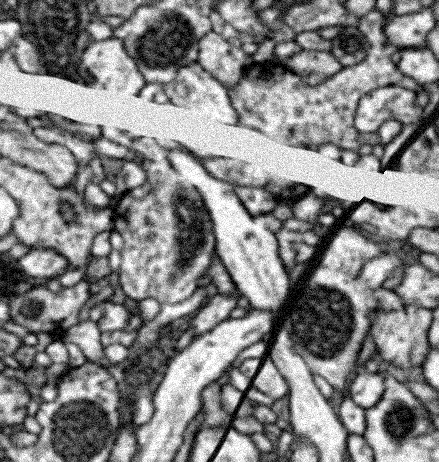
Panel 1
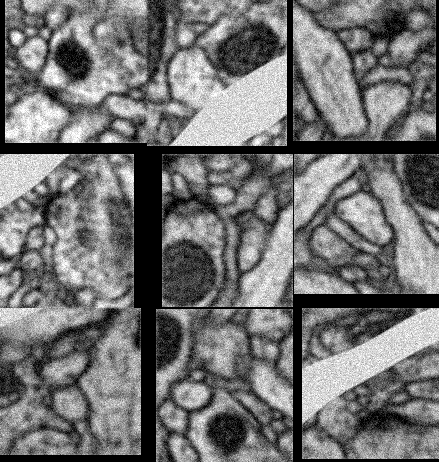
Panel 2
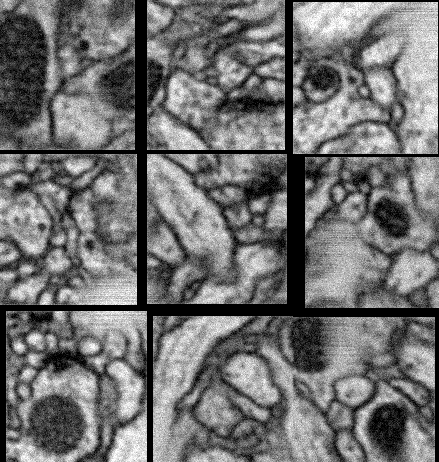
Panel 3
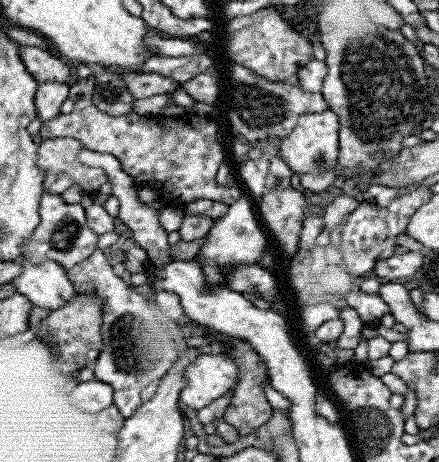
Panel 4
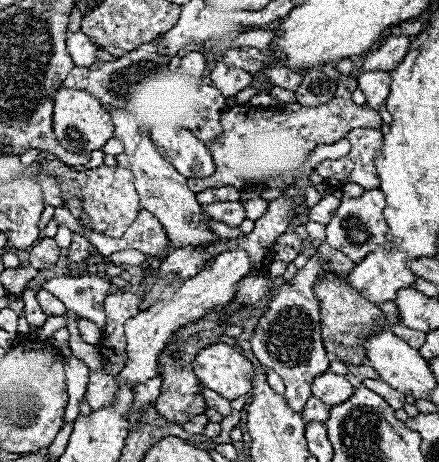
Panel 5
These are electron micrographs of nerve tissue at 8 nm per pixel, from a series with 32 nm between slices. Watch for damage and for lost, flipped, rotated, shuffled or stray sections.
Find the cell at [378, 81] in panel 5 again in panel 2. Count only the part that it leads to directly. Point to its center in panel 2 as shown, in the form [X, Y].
[67, 401]

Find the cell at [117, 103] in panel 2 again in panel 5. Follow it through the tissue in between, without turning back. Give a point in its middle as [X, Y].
[438, 273]

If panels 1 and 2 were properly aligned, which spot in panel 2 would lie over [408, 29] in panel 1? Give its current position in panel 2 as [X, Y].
[59, 373]

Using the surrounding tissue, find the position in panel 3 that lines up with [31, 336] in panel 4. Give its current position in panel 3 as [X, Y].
[411, 327]

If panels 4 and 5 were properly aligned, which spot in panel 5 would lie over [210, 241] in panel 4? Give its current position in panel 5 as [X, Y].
[211, 228]

